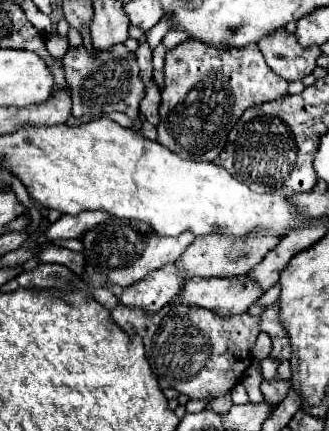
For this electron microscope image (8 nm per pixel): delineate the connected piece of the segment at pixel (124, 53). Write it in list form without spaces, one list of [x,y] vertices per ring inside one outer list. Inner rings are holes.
[[[123,43],[109,47],[107,51],[91,49],[87,51],[83,45],[69,47],[63,57],[65,65],[65,79],[73,99],[73,117],[99,117],[105,113],[121,111],[129,115],[133,121],[139,117],[139,103],[145,97],[145,85],[139,75],[139,65],[135,53],[129,51]],[[89,57],[91,57],[91,71],[89,71]]]

